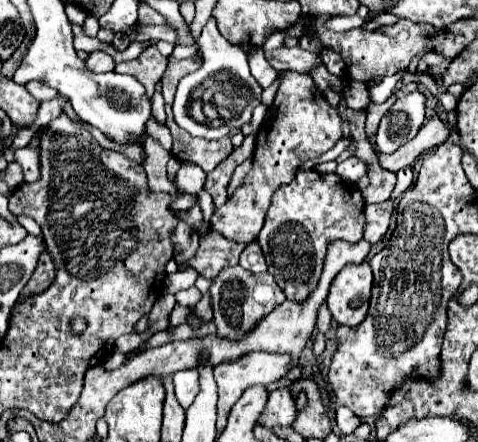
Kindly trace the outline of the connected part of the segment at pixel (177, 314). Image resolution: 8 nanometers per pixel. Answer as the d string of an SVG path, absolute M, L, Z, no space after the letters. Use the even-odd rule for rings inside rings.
M180 305L175 306L170 316L170 328L168 331L171 332L177 325L186 323L189 312L188 307Z

